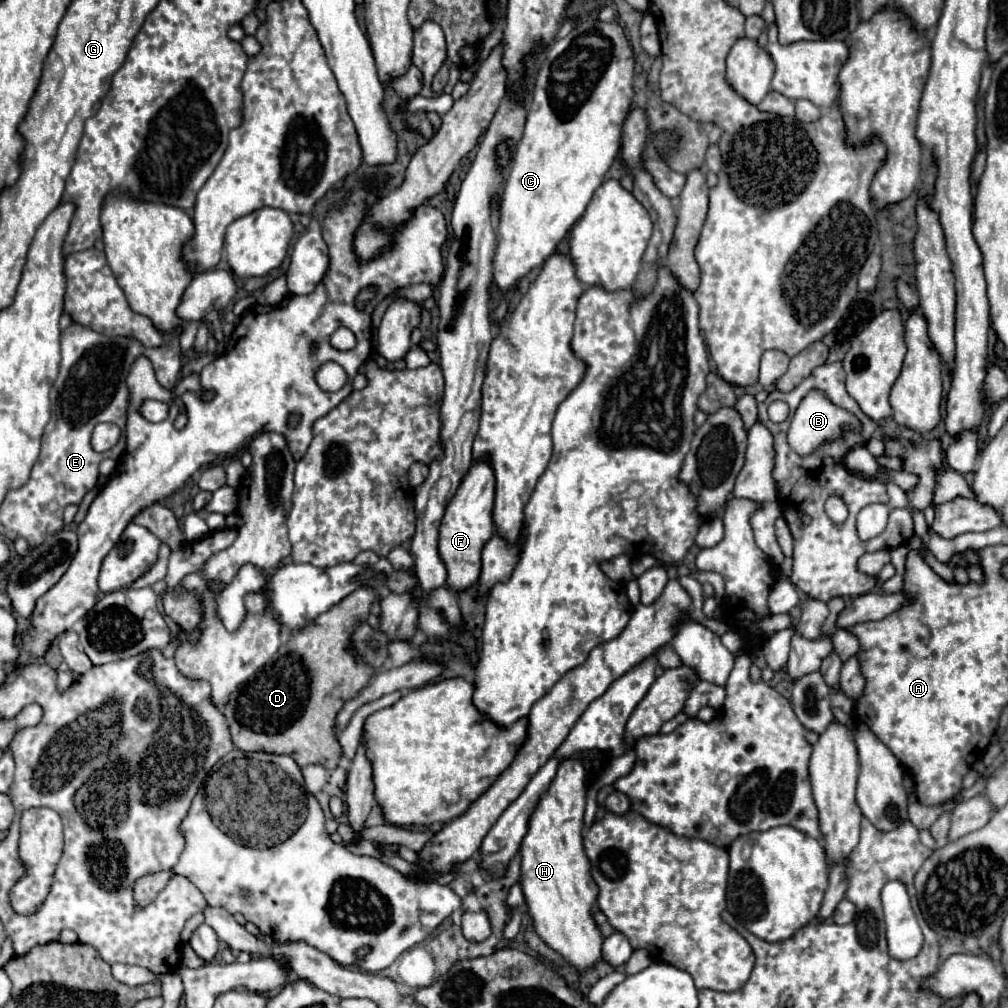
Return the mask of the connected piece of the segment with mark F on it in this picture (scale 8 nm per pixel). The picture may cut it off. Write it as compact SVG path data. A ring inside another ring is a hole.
M475 462L467 476L463 478L463 486L459 486L457 494L449 502L441 528L439 528L439 556L447 568L447 586L455 592L469 590L479 582L481 576L481 552L483 546L493 536L493 470L489 462Z

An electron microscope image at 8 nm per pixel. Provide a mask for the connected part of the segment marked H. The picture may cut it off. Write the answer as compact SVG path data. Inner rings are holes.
M579 754L563 758L559 762L555 778L551 780L549 788L539 798L535 810L529 816L529 830L521 842L521 888L529 914L535 922L535 930L553 950L557 950L567 962L571 962L579 970L591 968L597 960L601 960L603 942L603 936L597 934L597 926L593 926L593 918L589 918L589 910L597 900L597 884L591 878L591 864L583 850L583 812L587 792L585 776L587 772Z

